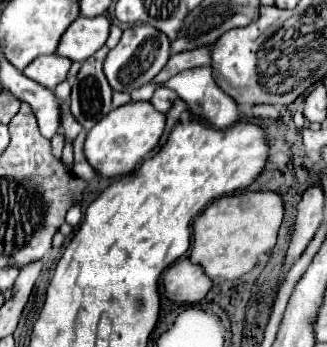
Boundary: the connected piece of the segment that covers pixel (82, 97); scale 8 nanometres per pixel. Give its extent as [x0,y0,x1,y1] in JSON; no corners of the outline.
[71,45,113,129]

